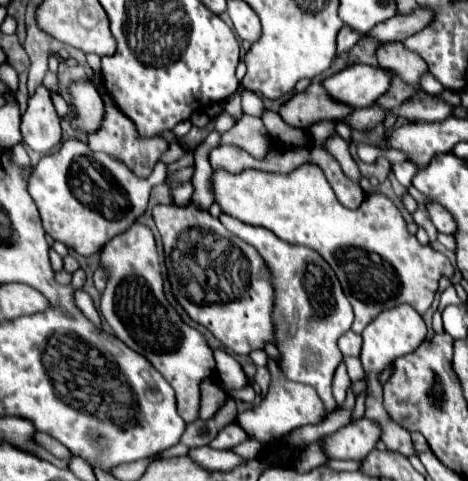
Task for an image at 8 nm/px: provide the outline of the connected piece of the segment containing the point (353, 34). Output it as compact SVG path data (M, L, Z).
M342 26L342 30L338 32L338 54L350 50L360 38L362 38L360 32L356 32L356 30L350 28L350 26Z

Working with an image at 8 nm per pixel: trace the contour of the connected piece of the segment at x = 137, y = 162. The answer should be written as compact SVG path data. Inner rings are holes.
M104 102L102 122L94 132L88 132L88 146L92 150L102 150L102 152L108 152L112 156L118 156L132 172L136 172L142 178L146 178L152 172L154 164L168 148L168 144L162 138L154 138L154 140L134 138L134 126L130 124L130 120L126 120L126 116L122 116L122 112L118 112L118 108L112 102Z

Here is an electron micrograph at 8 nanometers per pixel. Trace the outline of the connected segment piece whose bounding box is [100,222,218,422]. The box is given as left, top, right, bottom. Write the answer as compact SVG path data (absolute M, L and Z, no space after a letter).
M136 222L132 224L124 234L116 236L110 240L102 252L100 252L100 266L108 272L106 280L106 290L102 294L102 306L100 312L114 330L114 334L134 352L146 356L150 364L164 376L164 380L174 388L176 392L176 402L178 402L178 414L186 422L198 420L198 410L200 410L200 384L206 378L216 378L216 362L212 356L212 350L204 338L202 332L196 328L184 324L180 314L172 308L172 304L164 296L164 280L162 280L162 268L160 268L160 256L158 248L154 242L154 234L148 226Z

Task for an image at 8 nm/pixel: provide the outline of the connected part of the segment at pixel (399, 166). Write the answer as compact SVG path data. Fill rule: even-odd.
M394 162L394 164L392 164L392 172L394 172L394 176L398 178L398 182L400 182L404 188L410 188L412 178L414 178L414 174L416 174L418 170L414 168L414 164L406 164L406 162Z

